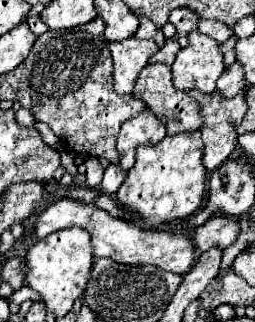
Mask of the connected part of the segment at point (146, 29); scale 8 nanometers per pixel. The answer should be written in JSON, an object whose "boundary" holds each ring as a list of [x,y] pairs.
{"boundary":[[[140,18],[140,26],[138,26],[134,38],[140,38],[140,40],[142,40],[142,38],[144,38],[144,40],[154,40],[158,46],[164,44],[164,34],[162,34],[162,30],[160,30],[158,26],[154,26],[148,18]]]}

